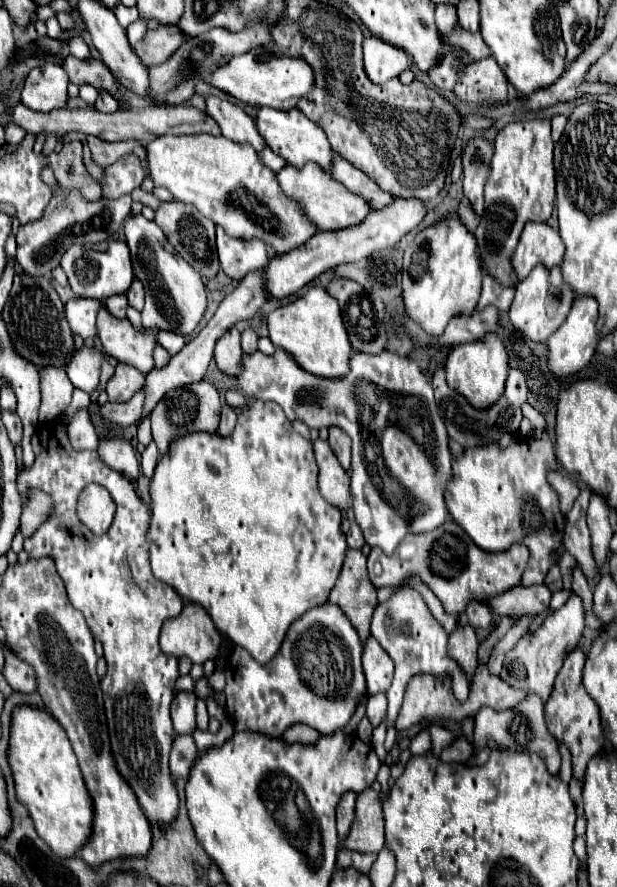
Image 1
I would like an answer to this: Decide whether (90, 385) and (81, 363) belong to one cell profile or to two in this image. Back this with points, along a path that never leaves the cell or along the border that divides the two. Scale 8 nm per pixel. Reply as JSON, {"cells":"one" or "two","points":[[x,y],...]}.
{"cells":"one","points":[[83,374]]}

